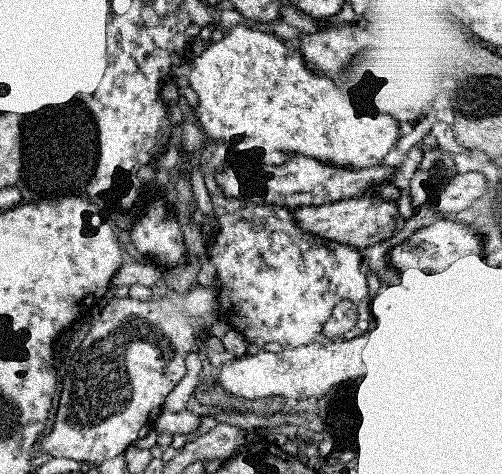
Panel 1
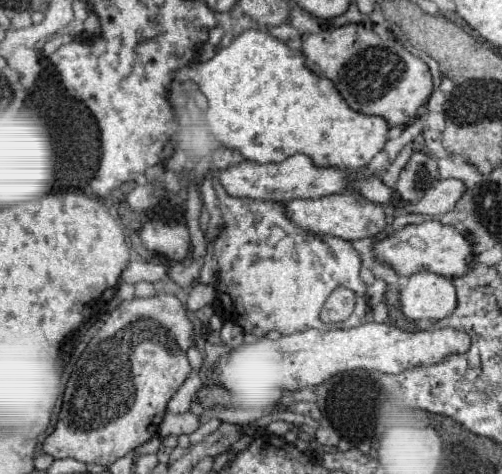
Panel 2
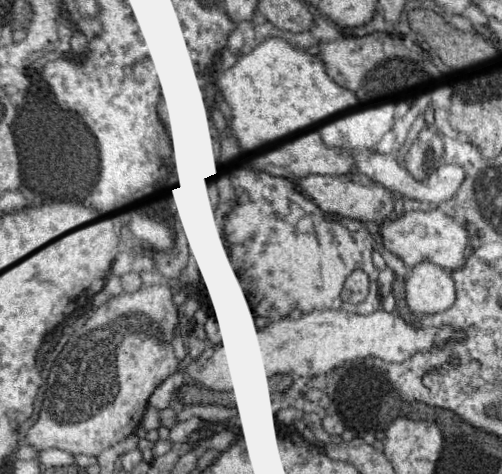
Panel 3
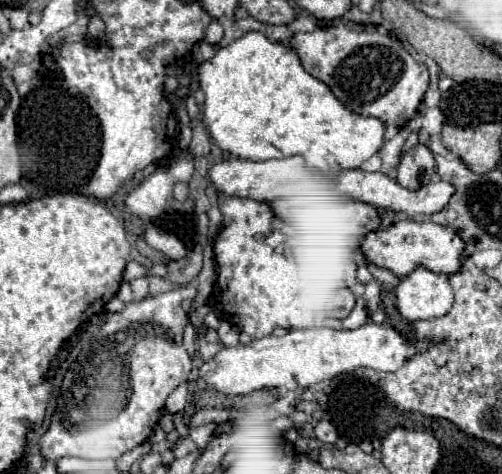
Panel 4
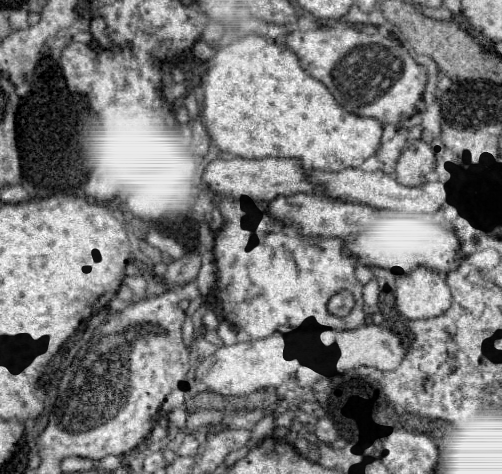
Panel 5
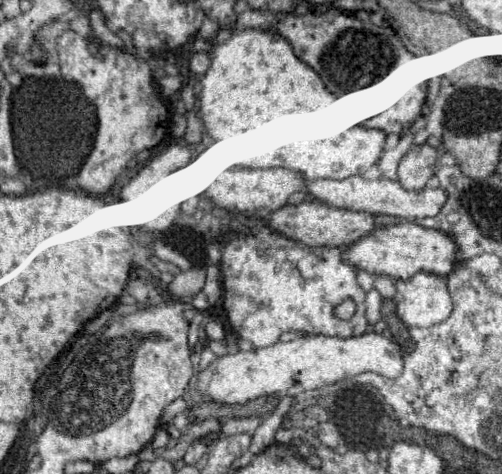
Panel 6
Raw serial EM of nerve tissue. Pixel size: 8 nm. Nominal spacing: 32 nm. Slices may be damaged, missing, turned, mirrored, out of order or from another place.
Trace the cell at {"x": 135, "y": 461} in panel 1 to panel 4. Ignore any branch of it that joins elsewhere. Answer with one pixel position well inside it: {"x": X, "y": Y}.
{"x": 151, "y": 463}

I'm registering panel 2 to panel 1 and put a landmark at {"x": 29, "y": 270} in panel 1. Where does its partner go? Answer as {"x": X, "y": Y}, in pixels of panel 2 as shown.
{"x": 37, "y": 270}

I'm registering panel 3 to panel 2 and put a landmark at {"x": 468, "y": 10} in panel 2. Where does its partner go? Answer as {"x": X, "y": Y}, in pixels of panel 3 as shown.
{"x": 498, "y": 25}

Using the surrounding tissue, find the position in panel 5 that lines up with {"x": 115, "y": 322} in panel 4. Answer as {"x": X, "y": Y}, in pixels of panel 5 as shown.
{"x": 115, "y": 322}

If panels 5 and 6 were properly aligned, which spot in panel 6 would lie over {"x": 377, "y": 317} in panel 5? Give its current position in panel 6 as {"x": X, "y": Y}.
{"x": 380, "y": 324}

